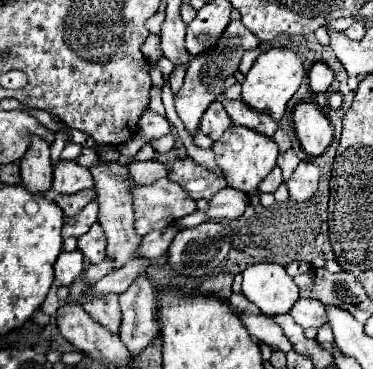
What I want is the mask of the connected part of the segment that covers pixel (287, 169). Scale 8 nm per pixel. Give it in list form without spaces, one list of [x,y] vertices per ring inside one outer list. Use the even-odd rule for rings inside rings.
[[[292,148],[278,156],[278,166],[280,166],[282,172],[284,172],[284,182],[290,180],[290,174],[292,174],[294,168],[298,166],[298,162],[300,162],[300,160],[298,160],[298,156],[296,156],[296,152],[294,152]]]

